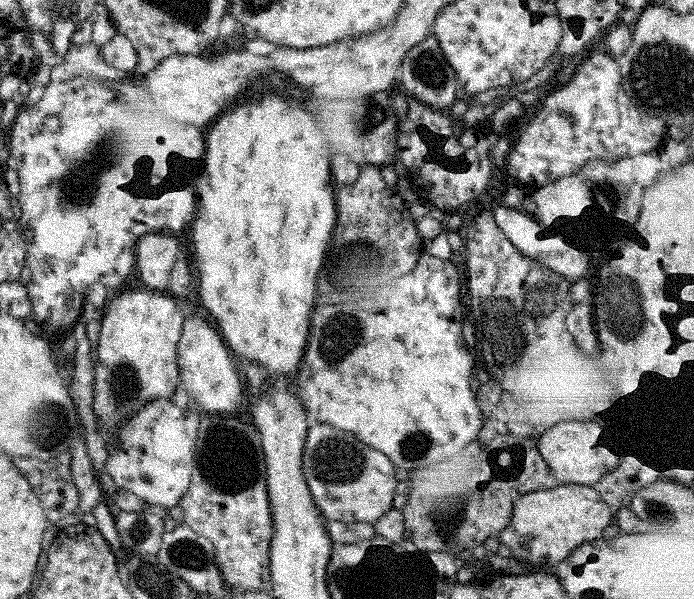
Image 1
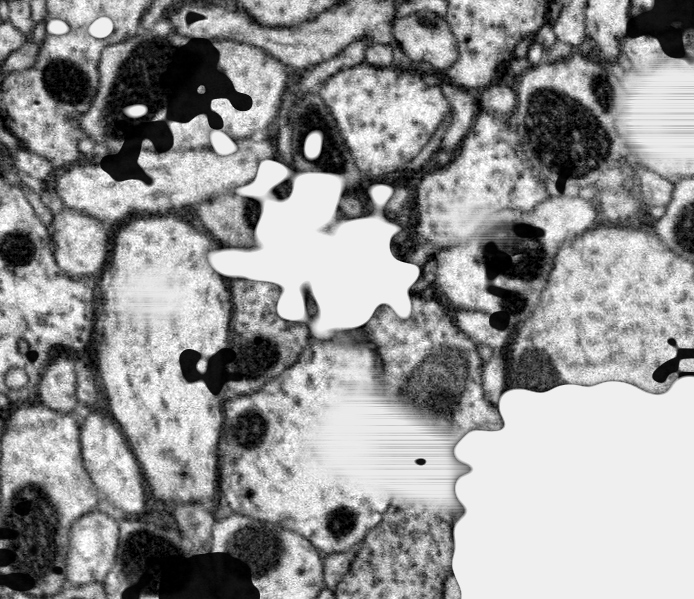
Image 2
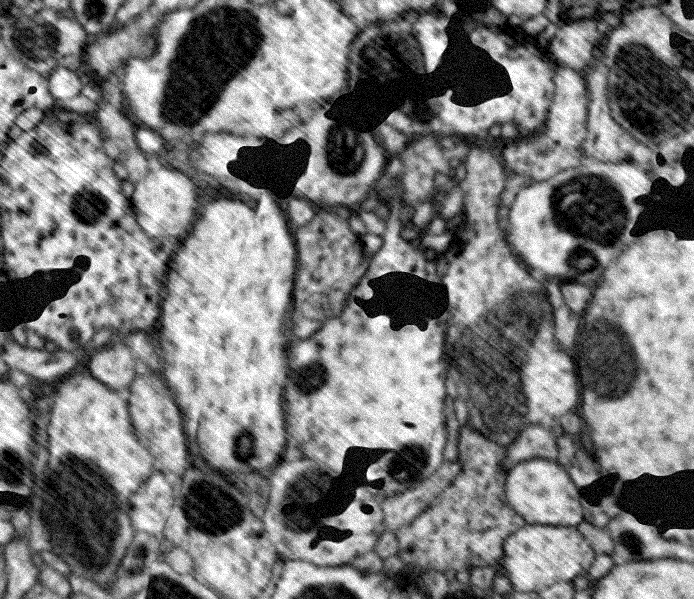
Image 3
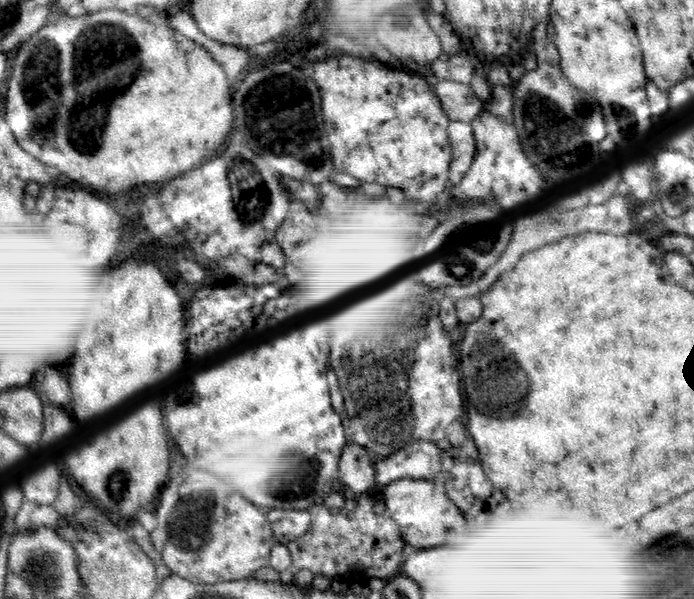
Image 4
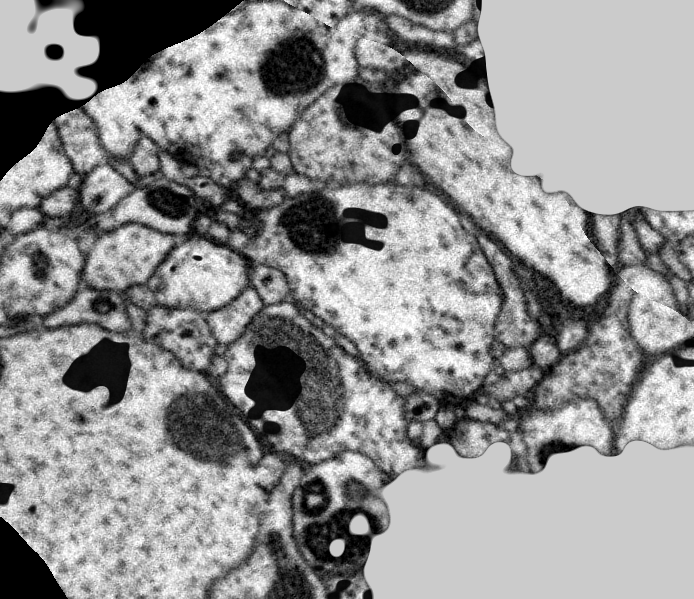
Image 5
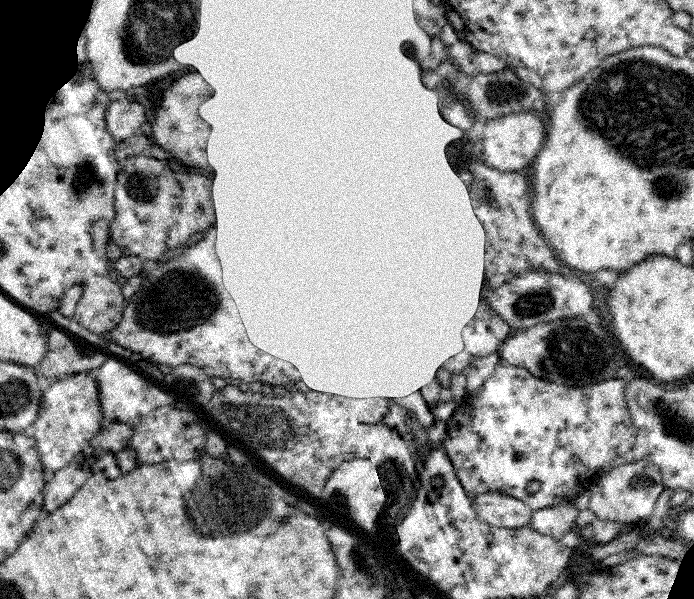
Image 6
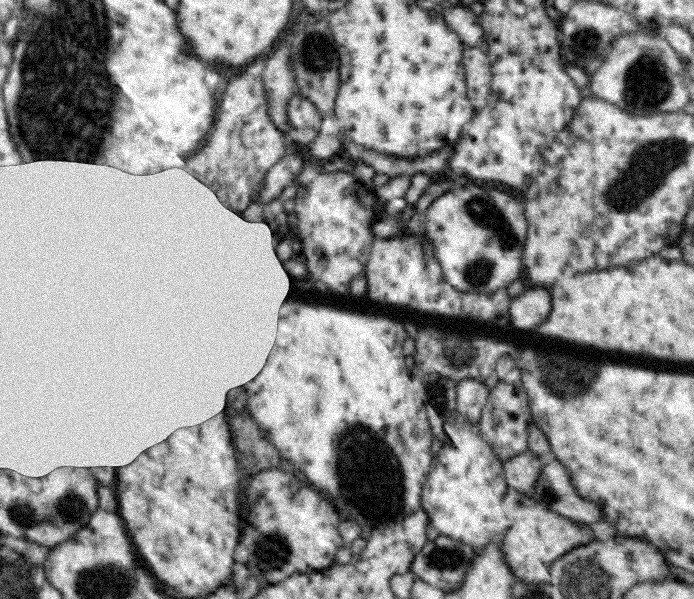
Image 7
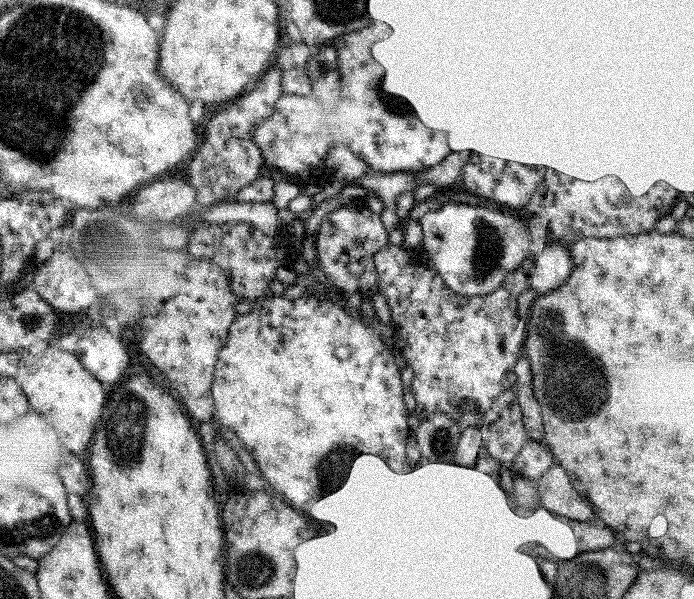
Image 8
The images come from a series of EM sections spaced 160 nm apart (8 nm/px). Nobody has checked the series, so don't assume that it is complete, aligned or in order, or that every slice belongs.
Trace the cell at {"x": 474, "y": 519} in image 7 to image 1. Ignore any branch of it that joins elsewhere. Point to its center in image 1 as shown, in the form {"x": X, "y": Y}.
{"x": 579, "y": 453}

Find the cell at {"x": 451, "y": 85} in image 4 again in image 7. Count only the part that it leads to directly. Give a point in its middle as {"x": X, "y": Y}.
{"x": 460, "y": 19}

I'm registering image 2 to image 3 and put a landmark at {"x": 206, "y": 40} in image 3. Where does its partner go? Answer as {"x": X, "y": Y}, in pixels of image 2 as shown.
{"x": 117, "y": 71}

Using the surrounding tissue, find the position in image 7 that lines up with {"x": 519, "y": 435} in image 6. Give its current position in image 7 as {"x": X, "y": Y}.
{"x": 409, "y": 94}

